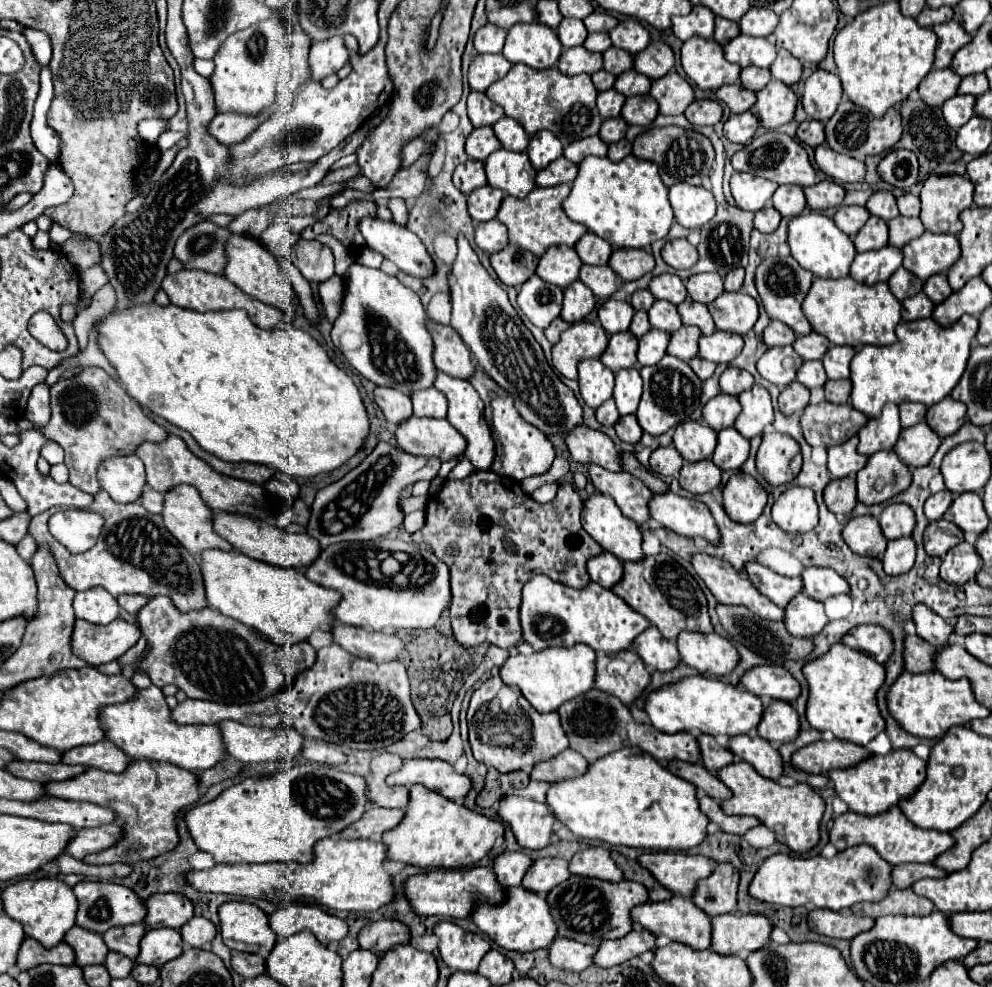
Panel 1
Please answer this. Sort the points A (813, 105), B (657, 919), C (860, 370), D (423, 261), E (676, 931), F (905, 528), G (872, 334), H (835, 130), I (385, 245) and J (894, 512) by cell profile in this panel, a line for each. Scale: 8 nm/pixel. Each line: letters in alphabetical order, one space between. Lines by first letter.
A
B E
C
D I
F J
G
H

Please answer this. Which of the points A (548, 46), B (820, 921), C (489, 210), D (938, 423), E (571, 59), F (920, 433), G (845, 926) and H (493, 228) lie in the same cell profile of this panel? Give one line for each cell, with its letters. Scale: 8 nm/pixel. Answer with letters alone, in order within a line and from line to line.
A
B G
C
D
E
F
H

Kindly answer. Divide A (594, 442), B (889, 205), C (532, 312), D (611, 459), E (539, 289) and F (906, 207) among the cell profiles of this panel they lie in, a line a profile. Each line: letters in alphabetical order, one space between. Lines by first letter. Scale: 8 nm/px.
A D
B
C E
F

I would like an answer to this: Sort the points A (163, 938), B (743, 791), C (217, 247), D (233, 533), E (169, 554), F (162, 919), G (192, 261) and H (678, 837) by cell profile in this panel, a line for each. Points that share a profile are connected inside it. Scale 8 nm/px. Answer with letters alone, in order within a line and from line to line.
A
B
C G
D
E
F
H

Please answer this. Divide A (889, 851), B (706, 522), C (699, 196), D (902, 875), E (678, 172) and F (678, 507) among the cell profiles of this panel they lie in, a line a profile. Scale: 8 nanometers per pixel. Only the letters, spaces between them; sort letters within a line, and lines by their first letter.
A
B F
C
D
E

